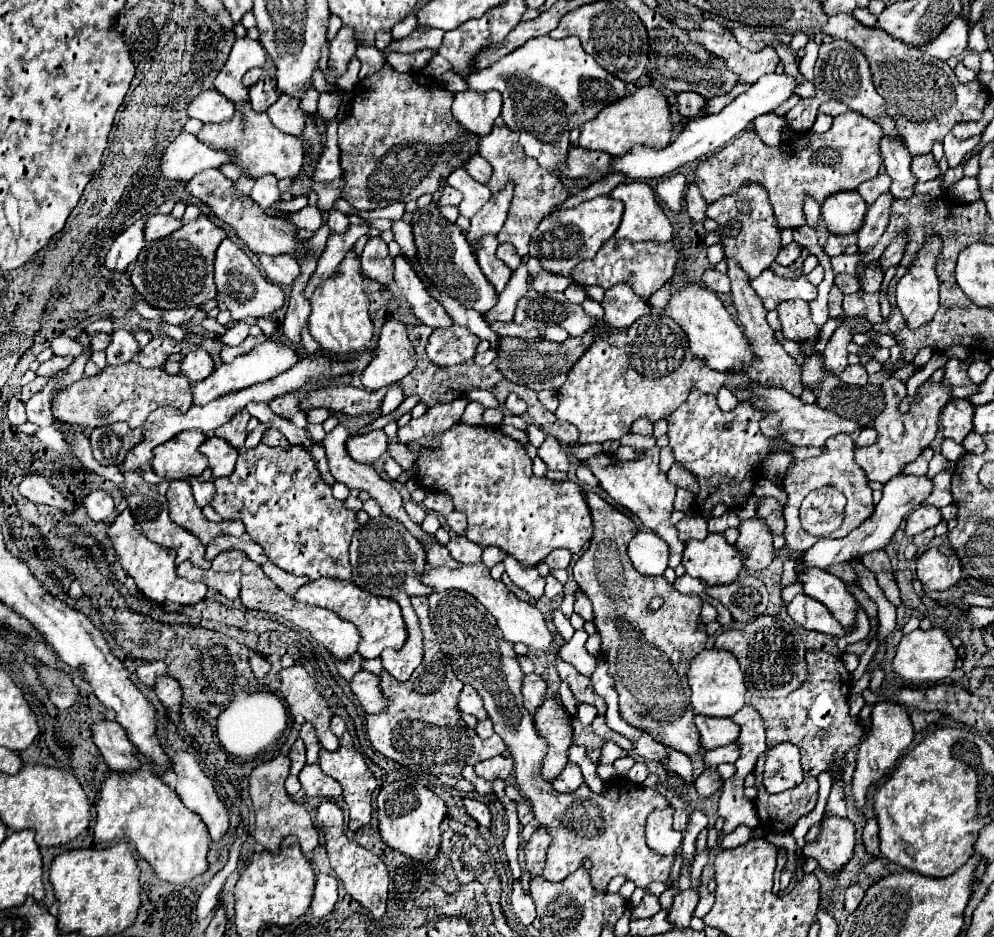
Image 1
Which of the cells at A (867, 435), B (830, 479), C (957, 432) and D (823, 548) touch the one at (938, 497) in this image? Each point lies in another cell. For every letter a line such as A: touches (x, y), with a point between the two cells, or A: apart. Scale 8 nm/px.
A: apart
B: apart
C: apart
D: touches (929, 493)

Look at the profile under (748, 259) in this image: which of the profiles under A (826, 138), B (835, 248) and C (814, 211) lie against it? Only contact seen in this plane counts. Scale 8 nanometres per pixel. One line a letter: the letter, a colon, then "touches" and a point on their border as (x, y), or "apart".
A: touches (763, 190)
B: apart
C: apart

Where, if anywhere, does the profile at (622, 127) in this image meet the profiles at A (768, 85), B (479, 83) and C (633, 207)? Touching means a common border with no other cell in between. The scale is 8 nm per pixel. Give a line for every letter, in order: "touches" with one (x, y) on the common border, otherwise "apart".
A: touches (642, 145)
B: touches (604, 107)
C: apart

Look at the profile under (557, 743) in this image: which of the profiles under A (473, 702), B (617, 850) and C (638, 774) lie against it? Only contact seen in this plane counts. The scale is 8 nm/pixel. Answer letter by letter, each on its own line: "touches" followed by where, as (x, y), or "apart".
A: apart
B: touches (547, 750)
C: apart

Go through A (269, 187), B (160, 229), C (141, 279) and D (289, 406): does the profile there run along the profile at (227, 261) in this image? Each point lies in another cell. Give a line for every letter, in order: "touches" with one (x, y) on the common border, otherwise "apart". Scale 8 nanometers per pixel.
A: apart
B: apart
C: touches (213, 268)
D: apart

